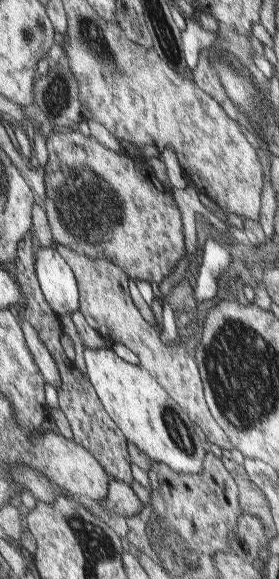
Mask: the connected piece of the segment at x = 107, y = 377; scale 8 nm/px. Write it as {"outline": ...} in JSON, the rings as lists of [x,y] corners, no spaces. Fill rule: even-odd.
{"outline":[[[110,346],[83,348],[86,376],[110,420],[120,429],[127,442],[146,454],[152,462],[164,463],[178,473],[198,473],[205,453],[211,448],[202,431],[146,371],[120,359]]]}

